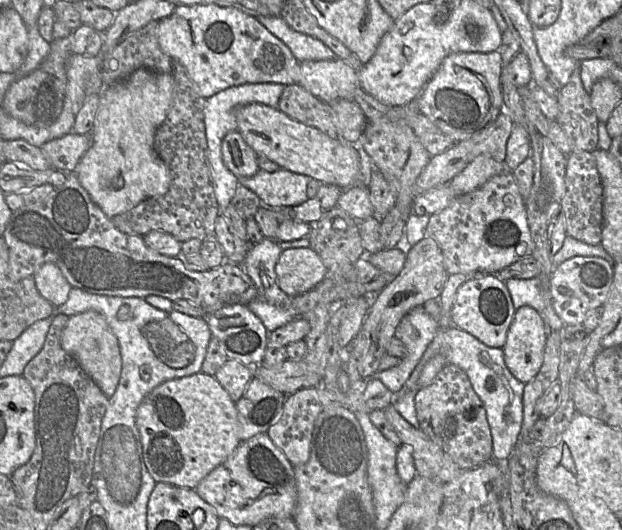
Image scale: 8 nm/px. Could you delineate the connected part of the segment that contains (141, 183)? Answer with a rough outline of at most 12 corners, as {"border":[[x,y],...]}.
{"border":[[174,77],[106,86],[73,173],[110,218],[164,195]]}

